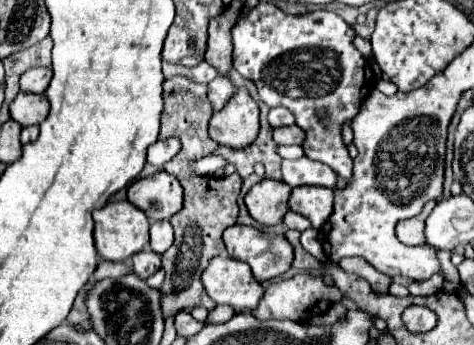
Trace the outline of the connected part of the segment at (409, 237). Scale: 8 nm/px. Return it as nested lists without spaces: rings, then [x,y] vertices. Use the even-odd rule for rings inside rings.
[[[430,200],[430,202],[424,204],[424,210],[422,210],[418,216],[398,222],[398,226],[396,226],[396,236],[398,236],[398,240],[400,240],[402,244],[418,246],[418,244],[424,244],[424,242],[426,242],[424,222],[426,222],[426,218],[428,218],[428,214],[432,212],[434,206],[436,206],[436,200]]]

